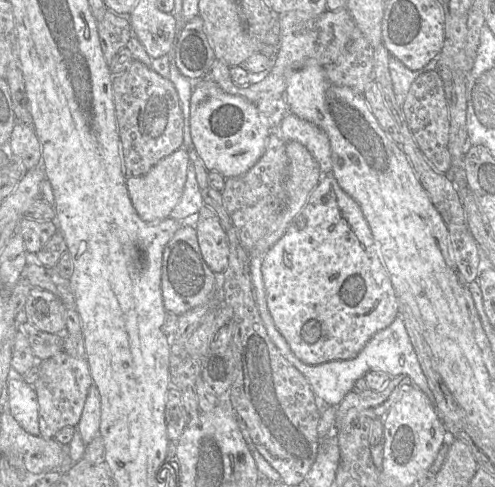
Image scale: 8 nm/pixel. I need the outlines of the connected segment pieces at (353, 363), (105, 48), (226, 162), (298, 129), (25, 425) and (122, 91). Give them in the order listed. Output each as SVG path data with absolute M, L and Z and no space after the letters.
M250 255L250 273L253 288L253 295L256 306L267 330L270 339L274 342L279 352L297 369L309 382L314 394L322 398L329 405L338 405L345 395L353 390L354 383L359 378L364 378L365 374L372 370L382 370L390 374L391 377L397 375L407 375L420 390L430 399L434 408L437 405L433 392L429 388L427 378L419 364L415 350L411 344L403 320L396 317L386 328L374 334L366 343L359 354L352 359L333 360L318 365L307 365L295 356L288 342L276 328L273 318L269 312L266 301L265 287L261 272L262 259L264 255Z
M106 9L97 25L102 53L110 65L118 51L127 46L132 37L130 22L128 16L119 16Z
M200 79L194 82L190 98L190 133L193 145L206 169L216 171L224 178L237 177L247 172L260 159L265 151L270 134L269 128L259 117L255 103L242 96L224 92L214 81Z
M290 112L285 115L278 128L283 140L297 141L307 148L318 162L321 174L331 173L330 143L322 129Z
M24 379L8 382L8 408L14 419L29 434L39 436L39 406L36 391Z
M136 60L124 73L113 77L112 89L121 145L122 172L125 178L144 175L160 160L183 146L184 118L177 91L169 79Z

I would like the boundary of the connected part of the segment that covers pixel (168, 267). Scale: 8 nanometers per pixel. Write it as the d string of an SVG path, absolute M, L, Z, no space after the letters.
M183 224L163 250L161 268L161 293L167 313L178 316L190 309L206 304L216 289L215 274L205 263L194 226Z

